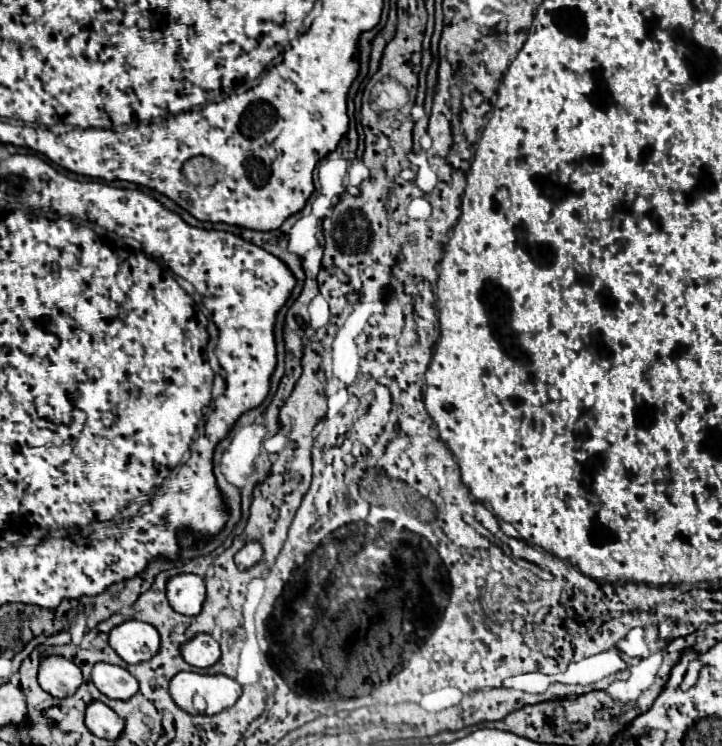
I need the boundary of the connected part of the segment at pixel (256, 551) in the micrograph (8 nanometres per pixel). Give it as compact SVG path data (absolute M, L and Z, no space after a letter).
M246 543L244 549L240 549L234 557L234 563L238 565L240 571L246 571L250 567L254 567L256 563L260 563L262 559L262 547L260 543Z

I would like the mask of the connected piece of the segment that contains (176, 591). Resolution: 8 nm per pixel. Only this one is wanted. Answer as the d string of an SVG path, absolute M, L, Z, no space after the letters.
M176 575L168 581L168 601L182 615L198 615L206 599L204 581L198 575Z

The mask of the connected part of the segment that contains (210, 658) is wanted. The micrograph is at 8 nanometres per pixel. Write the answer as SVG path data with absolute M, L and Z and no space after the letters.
M200 633L182 645L182 657L198 669L212 667L220 659L220 645L212 635Z

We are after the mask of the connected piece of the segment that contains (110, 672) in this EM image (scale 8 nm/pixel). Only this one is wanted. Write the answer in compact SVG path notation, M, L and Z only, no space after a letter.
M96 663L92 669L92 681L100 693L110 699L130 699L138 691L138 681L122 667L110 663Z

